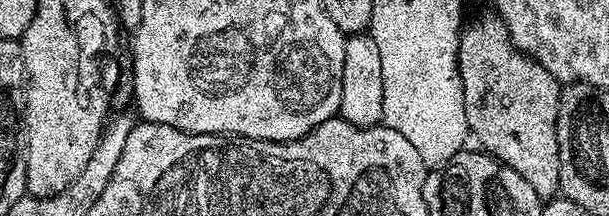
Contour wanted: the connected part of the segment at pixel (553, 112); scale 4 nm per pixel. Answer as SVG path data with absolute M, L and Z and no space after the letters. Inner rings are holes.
M491 16L491 18L478 18L475 22L467 21L464 29L458 36L458 75L460 76L460 84L464 92L464 116L466 117L467 131L479 142L481 149L490 157L495 158L497 162L502 162L508 168L512 168L512 172L516 172L516 176L520 176L532 187L532 192L536 192L536 196L543 200L549 200L559 193L558 181L560 180L560 148L557 146L557 108L558 102L561 100L561 89L558 81L545 70L535 58L530 58L527 54L514 47L514 41L510 38L508 28L502 22L501 18Z

